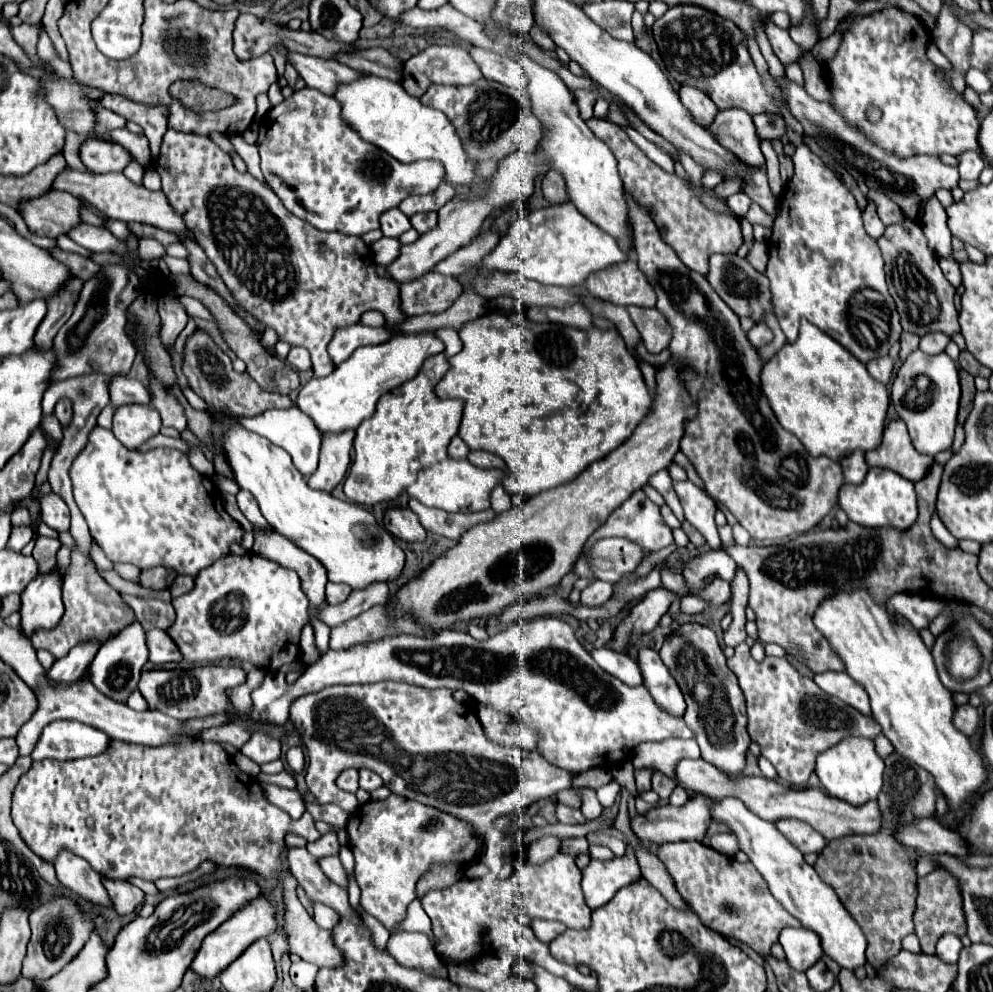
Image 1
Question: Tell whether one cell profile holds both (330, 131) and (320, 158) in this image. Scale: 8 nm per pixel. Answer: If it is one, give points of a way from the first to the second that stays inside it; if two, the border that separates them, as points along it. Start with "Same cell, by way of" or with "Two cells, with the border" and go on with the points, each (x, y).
Same cell, by way of (321, 155)

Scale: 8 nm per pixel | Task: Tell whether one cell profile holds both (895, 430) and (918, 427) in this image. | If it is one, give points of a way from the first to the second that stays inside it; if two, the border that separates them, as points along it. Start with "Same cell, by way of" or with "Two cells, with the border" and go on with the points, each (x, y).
Two cells, with the border (895, 414), (899, 415), (905, 421), (913, 446), (915, 446), (915, 448), (919, 452), (927, 454), (927, 456), (933, 457)

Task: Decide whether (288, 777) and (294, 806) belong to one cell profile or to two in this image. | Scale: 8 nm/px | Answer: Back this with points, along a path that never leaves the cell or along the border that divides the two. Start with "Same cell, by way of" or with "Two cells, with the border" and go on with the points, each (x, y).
Two cells, with the border (259, 781), (271, 784), (278, 784), (283, 788), (296, 790)

